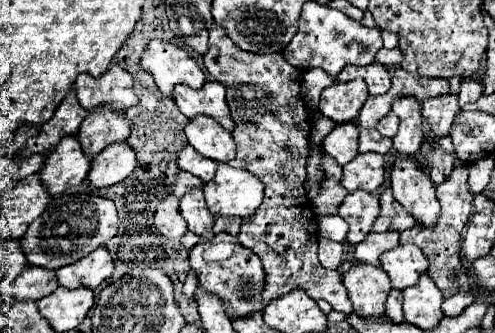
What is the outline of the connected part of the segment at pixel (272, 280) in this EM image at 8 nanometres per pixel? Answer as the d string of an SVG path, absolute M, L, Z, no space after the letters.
M221 25L211 29L209 51L203 61L215 81L221 81L227 89L227 105L235 121L233 139L237 145L237 157L229 165L257 175L265 185L263 203L251 217L243 219L241 239L237 235L237 241L263 261L267 279L263 291L265 305L293 289L303 289L315 301L325 299L335 311L349 315L353 309L339 271L321 267L317 259L317 217L303 189L305 157L309 151L309 115L299 95L304 71L289 65L281 53L255 55L241 51L225 35Z

